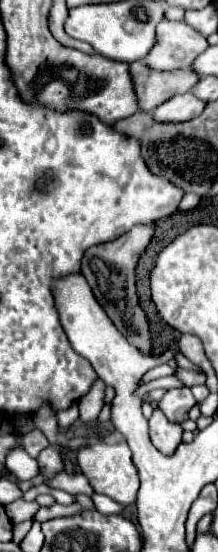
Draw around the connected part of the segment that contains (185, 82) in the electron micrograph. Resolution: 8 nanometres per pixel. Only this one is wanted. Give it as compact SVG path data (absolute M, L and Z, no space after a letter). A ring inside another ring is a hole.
M143 61L131 63L131 75L135 83L135 91L139 93L139 107L143 111L153 111L167 99L179 93L187 93L195 87L195 73L191 69L179 69L179 71L155 71L147 67Z

